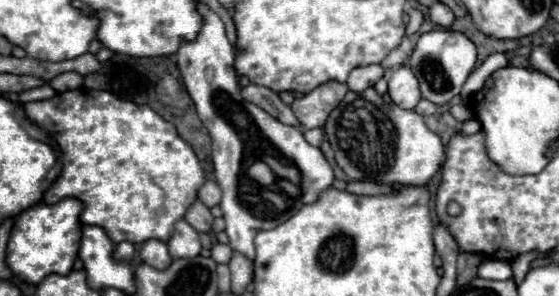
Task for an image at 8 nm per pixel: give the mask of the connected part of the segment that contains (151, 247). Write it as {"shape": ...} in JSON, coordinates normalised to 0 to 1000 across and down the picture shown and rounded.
{"shape":[[[263,811],[263,818],[256,824],[256,838],[252,838],[249,858],[252,858],[256,885],[263,885],[263,892],[270,892],[274,905],[284,905],[284,912],[302,905],[302,892],[309,885],[306,865],[302,865],[299,824],[288,818],[288,811]]]}

